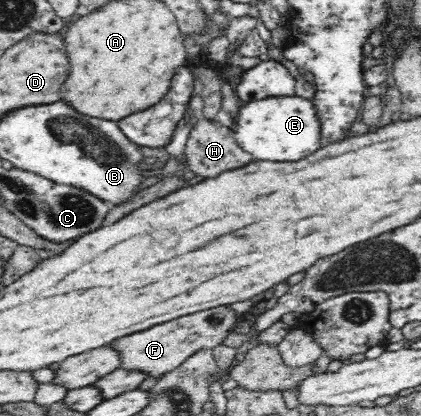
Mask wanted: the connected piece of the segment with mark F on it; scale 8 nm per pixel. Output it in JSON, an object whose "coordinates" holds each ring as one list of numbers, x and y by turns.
{"coordinates":[[227,305,203,309,178,319,155,325,147,330,136,332,135,335,126,335,115,340,110,348,119,350,122,354,122,368,127,370,142,370,152,377,161,377,165,373,175,370,186,358,201,350,222,347,221,342,233,332,237,322,235,312]]}

